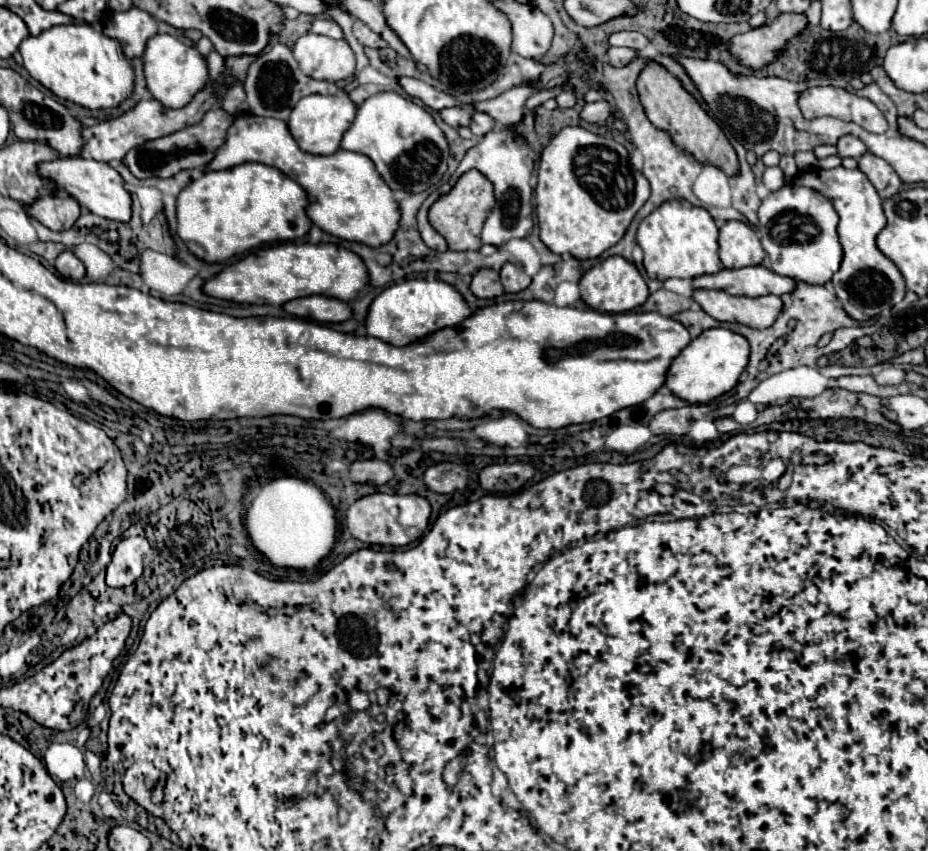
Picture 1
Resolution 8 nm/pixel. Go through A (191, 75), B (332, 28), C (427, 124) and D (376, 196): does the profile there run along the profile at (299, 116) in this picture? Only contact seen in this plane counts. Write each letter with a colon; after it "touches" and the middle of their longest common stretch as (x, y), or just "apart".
A: apart
B: apart
C: touches (348, 127)
D: touches (303, 149)

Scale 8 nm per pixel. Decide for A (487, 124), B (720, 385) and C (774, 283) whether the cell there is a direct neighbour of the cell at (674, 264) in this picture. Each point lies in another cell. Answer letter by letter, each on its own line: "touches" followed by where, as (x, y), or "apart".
A: apart
B: apart
C: touches (707, 273)

